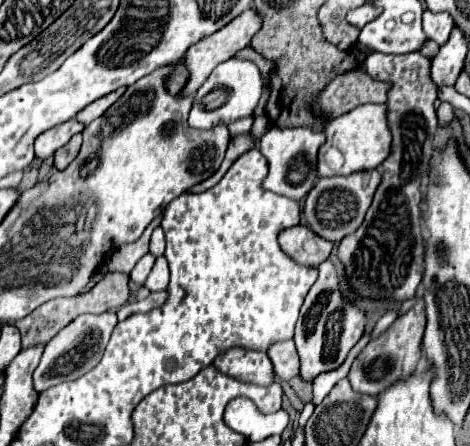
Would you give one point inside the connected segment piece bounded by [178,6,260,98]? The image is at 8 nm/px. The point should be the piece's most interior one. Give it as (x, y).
(202, 58)

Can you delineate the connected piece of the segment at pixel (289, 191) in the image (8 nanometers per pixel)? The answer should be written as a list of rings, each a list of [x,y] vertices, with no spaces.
[[[270,128],[258,142],[258,150],[268,160],[268,174],[262,180],[262,188],[290,200],[302,200],[316,182],[316,154],[322,144],[324,134],[312,128]]]

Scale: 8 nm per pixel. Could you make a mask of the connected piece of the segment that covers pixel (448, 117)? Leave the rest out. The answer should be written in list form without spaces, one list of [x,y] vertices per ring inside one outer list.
[[[442,102],[436,109],[436,114],[438,118],[438,125],[441,127],[447,126],[454,117],[453,107],[447,102]]]

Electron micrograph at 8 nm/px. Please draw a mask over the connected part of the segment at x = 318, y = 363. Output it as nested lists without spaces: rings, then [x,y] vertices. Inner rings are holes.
[[[324,262],[318,266],[318,278],[314,286],[310,288],[300,318],[296,322],[296,334],[294,342],[300,356],[300,374],[304,380],[314,380],[316,374],[338,368],[350,348],[360,340],[366,326],[366,316],[362,310],[356,310],[354,306],[348,306],[342,300],[342,294],[338,292],[338,274],[332,262]]]

